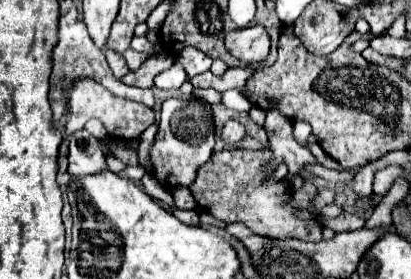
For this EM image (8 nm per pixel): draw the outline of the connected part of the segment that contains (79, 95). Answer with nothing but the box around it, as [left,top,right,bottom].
[65,79,155,141]

